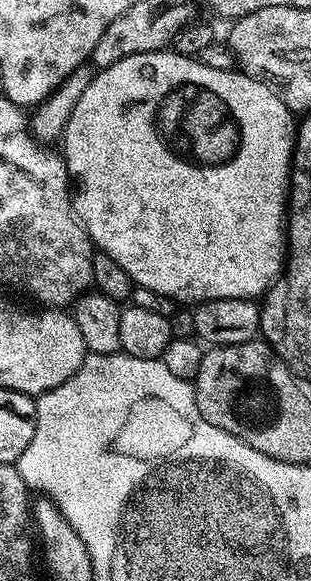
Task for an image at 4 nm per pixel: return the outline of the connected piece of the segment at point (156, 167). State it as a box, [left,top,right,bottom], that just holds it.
[61,50,293,306]

